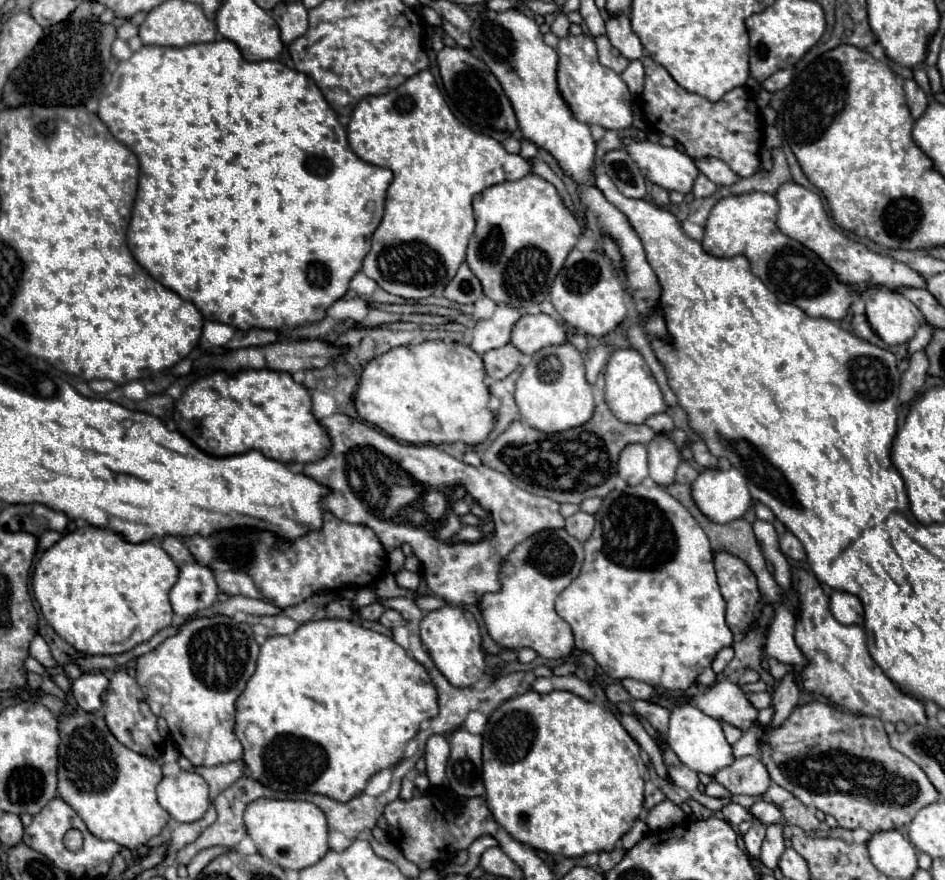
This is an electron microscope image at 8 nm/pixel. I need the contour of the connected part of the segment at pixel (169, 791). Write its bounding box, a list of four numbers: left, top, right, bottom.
[158,771,210,823]

